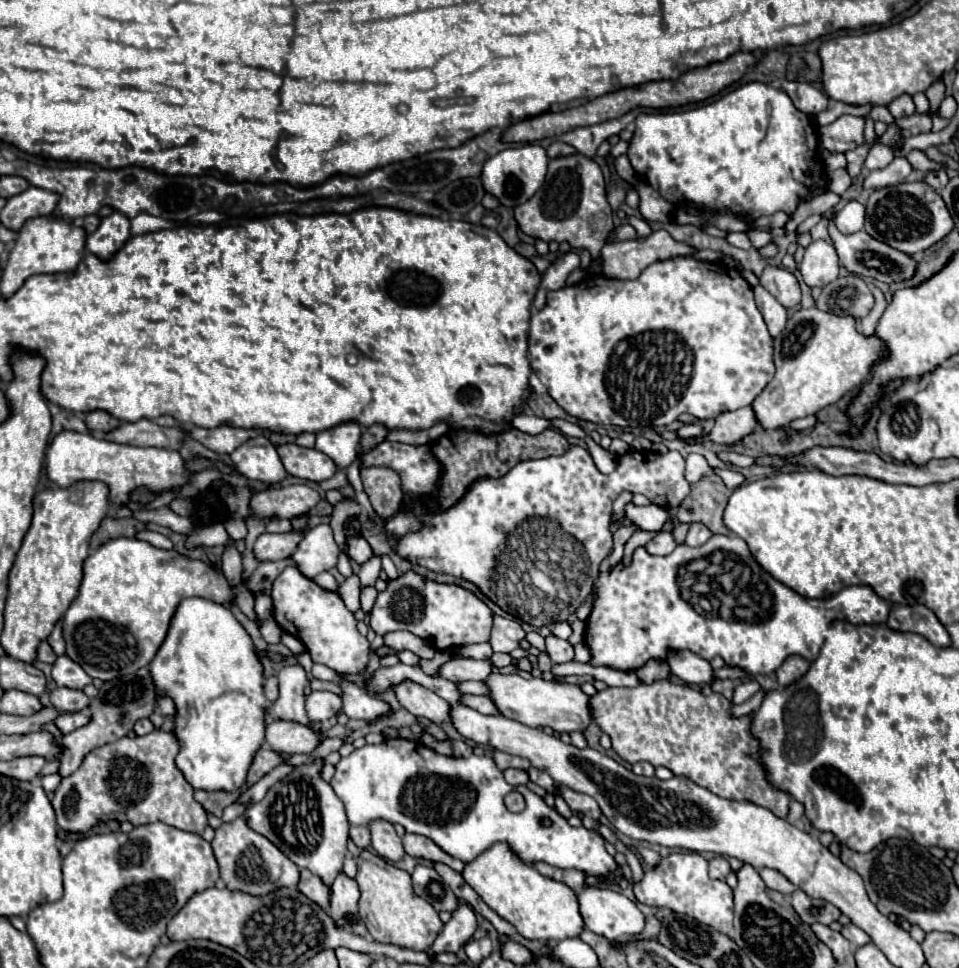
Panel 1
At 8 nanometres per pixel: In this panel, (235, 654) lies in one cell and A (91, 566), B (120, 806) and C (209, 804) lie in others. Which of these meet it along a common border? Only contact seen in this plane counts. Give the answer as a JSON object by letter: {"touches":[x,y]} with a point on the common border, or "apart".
{"A":{"touches":[174,614]},"B":{"touches":[176,764]},"C":{"touches":[218,790]}}

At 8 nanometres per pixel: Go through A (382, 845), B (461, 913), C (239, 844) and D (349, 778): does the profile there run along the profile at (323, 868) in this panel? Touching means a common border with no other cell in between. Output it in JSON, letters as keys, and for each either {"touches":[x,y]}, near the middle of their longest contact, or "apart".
{"A":"apart","B":"apart","C":{"touches":[271,842]},"D":{"touches":[341,802]}}

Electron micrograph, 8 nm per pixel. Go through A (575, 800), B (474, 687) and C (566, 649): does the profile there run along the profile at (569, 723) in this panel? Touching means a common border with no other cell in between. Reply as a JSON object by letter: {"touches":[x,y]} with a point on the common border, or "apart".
{"A":"apart","B":{"touches":[487,687]},"C":"apart"}

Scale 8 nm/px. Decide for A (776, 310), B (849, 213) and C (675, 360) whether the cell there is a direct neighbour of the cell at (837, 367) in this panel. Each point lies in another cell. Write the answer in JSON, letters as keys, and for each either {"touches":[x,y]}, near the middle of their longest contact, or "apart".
{"A":{"touches":[784,326]},"B":"apart","C":{"touches":[773,375]}}

